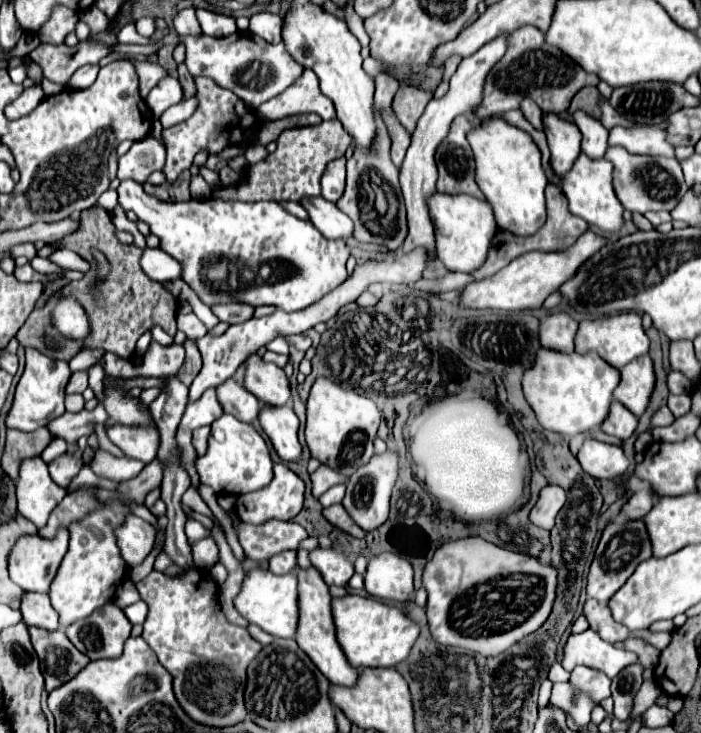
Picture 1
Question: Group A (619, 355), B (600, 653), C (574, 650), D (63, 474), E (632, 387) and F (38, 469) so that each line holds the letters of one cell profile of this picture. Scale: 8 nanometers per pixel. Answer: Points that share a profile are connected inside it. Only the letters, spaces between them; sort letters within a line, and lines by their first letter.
A
B C
D
E
F

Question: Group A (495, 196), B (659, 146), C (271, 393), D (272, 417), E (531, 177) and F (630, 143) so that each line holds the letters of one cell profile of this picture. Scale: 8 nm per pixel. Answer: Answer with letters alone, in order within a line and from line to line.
A E
B F
C
D

